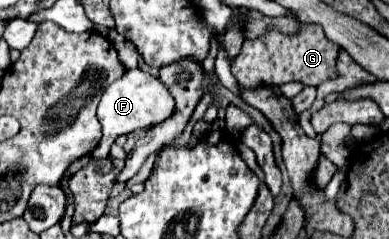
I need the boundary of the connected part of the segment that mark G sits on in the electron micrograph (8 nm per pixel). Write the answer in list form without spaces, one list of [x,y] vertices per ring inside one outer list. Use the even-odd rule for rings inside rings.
[[[299,23],[297,33],[281,33],[273,29],[253,41],[245,41],[241,53],[231,63],[231,73],[241,87],[253,89],[257,85],[279,85],[289,81],[303,81],[305,85],[319,85],[325,79],[331,79],[335,73],[335,61],[339,55],[339,45],[329,41],[317,23]]]

